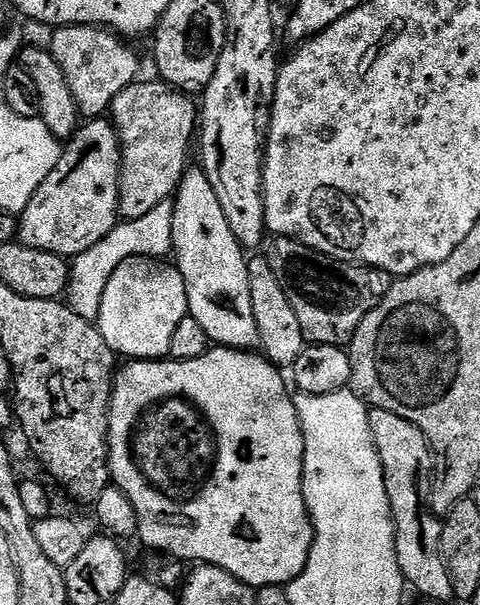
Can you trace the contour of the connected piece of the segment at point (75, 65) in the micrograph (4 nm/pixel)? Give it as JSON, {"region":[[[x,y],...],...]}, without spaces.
{"region":[[[67,24],[55,27],[53,32],[48,51],[56,58],[56,66],[64,70],[64,82],[68,82],[79,117],[105,117],[116,94],[139,79],[137,54],[126,45],[129,43],[125,39],[101,26]]]}

